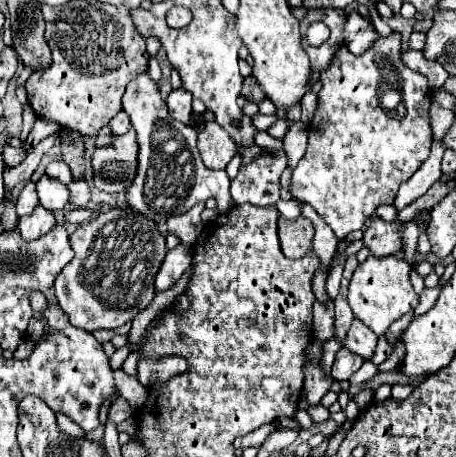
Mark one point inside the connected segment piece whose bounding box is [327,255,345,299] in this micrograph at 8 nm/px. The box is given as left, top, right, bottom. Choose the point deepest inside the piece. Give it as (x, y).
(334, 277)

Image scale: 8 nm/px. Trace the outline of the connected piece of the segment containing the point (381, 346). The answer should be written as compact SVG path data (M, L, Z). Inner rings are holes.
M381 335L379 337L379 343L377 343L377 349L375 349L375 355L371 357L371 361L379 365L379 363L383 363L391 355L391 351L393 351L393 347L391 347L389 339L385 335Z

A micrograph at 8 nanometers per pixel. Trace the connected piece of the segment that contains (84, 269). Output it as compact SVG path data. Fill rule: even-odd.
M109 209L99 213L89 223L83 223L71 235L71 247L75 251L73 261L57 275L55 279L55 295L59 307L67 313L71 325L95 331L95 329L117 329L127 321L133 321L155 297L155 275L165 259L165 233L157 229L157 223L143 213L131 209Z

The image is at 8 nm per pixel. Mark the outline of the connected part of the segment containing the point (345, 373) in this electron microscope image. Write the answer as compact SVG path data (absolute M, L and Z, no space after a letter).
M343 349L343 351L339 351L337 357L335 357L331 375L333 375L333 379L343 381L343 379L349 379L361 365L363 365L363 359L361 359L359 355L355 355L355 353Z

